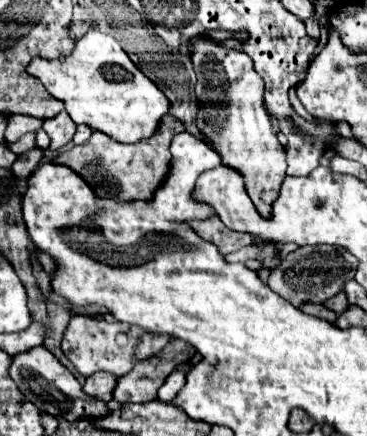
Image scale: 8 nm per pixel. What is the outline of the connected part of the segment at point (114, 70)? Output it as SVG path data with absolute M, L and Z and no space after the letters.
M89 30L83 38L75 40L75 50L67 60L35 58L27 70L43 82L51 96L65 102L65 108L75 124L89 124L91 128L105 132L117 142L137 142L141 138L151 138L157 132L161 118L171 110L167 96L129 60L121 44L113 36L99 30Z

